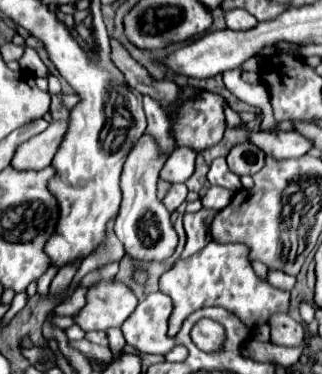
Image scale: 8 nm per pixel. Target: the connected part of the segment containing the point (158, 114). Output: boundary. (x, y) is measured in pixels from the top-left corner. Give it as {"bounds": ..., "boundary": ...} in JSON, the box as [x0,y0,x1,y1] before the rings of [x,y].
{"bounds":[144,95,176,151],"boundary":[[[144,95],[144,113],[148,119],[148,127],[146,133],[152,133],[152,137],[156,137],[160,149],[164,151],[174,151],[176,147],[172,145],[172,139],[168,137],[168,109],[160,109],[160,105],[156,105],[156,101],[152,101],[152,97]]]}

